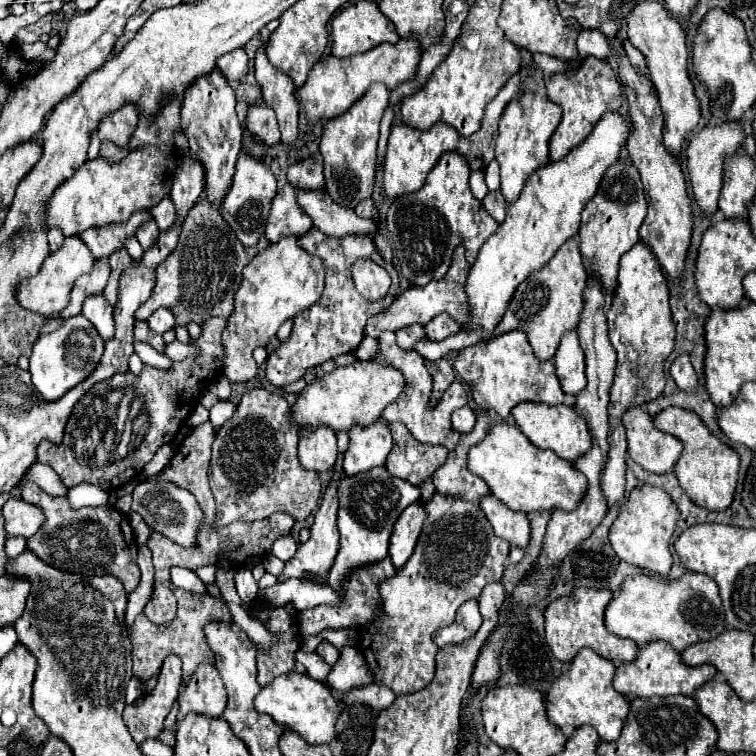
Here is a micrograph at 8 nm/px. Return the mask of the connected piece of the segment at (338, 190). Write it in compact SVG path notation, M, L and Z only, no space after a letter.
M382 83L370 85L370 89L342 115L330 119L322 131L320 153L324 157L326 193L340 205L356 207L358 201L372 197L376 175L376 145L380 137L380 119L388 105L390 91Z

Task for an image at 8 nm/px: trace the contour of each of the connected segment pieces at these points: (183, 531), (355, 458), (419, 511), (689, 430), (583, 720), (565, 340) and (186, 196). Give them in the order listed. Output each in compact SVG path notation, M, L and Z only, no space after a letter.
M148 479L140 487L134 489L132 497L134 497L132 511L140 513L150 529L158 529L162 535L170 537L180 547L196 545L196 531L202 519L202 509L198 507L192 493L188 493L186 489L178 489L176 485L170 485L170 483Z
M376 421L370 427L354 427L348 431L350 445L344 453L344 473L358 475L372 467L382 467L392 449L392 435L388 423Z
M420 503L406 507L402 517L398 517L398 523L394 525L394 533L390 537L390 557L396 569L402 569L402 565L414 553L414 545L418 543L424 521L426 521L426 511Z
M666 407L664 411L660 411L654 417L654 425L660 431L678 437L684 443L684 451L682 451L674 471L676 471L676 477L678 477L682 489L686 491L686 495L700 507L706 507L710 511L726 511L730 507L730 503L734 501L738 469L740 469L740 455L732 447L722 443L714 433L710 433L710 429L704 425L704 421L688 409Z
M582 649L570 663L568 671L552 685L550 695L546 695L548 719L558 727L582 727L592 725L602 741L616 741L626 723L630 701L618 693L612 685L616 675L616 665L608 659L602 659L592 649Z
M568 333L562 337L560 347L556 351L556 373L564 393L576 395L586 387L586 373L584 373L584 351L578 343L576 333Z
M182 155L169 195L178 209L178 223L184 221L184 215L190 211L194 201L200 197L202 189L204 189L202 163L190 159L190 155Z

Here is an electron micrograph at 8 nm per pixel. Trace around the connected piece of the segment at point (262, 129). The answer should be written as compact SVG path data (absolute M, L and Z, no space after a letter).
M250 105L246 127L250 133L258 135L266 145L280 143L280 131L276 123L276 115L268 105Z

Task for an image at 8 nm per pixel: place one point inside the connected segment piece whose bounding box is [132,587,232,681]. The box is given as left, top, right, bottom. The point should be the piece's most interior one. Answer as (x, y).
(184, 637)

